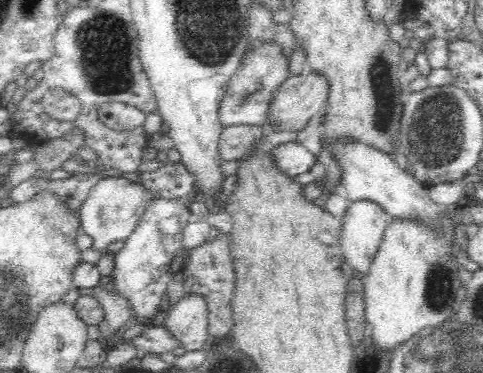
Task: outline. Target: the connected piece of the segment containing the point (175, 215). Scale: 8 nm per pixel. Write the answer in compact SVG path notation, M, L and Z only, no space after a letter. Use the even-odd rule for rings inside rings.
M153 198L124 247L115 254L112 273L117 294L132 302L135 321L149 322L159 311L162 298L167 294L168 283L173 278L169 264L182 247L182 229L193 220L190 210L180 198Z

